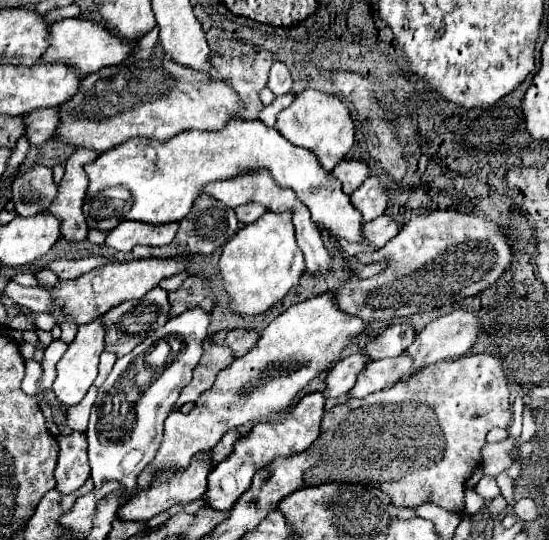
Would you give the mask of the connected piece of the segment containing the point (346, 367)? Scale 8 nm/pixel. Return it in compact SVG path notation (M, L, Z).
M354 353L354 355L348 355L344 359L340 359L328 373L326 377L326 385L328 385L328 395L330 397L340 397L340 395L346 395L354 383L356 383L356 377L358 373L366 367L366 363L372 361L366 353Z

